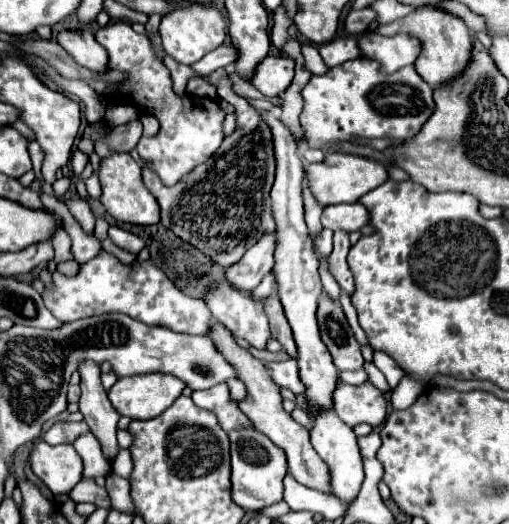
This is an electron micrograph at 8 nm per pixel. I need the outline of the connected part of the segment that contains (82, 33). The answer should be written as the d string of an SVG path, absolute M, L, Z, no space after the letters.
M62 30L58 32L58 44L80 64L94 72L104 72L108 68L106 50L94 40L90 30Z

